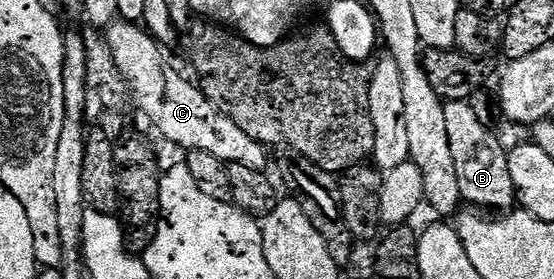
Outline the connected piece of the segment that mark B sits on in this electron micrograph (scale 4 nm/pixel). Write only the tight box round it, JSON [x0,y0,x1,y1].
[444,101,516,211]

